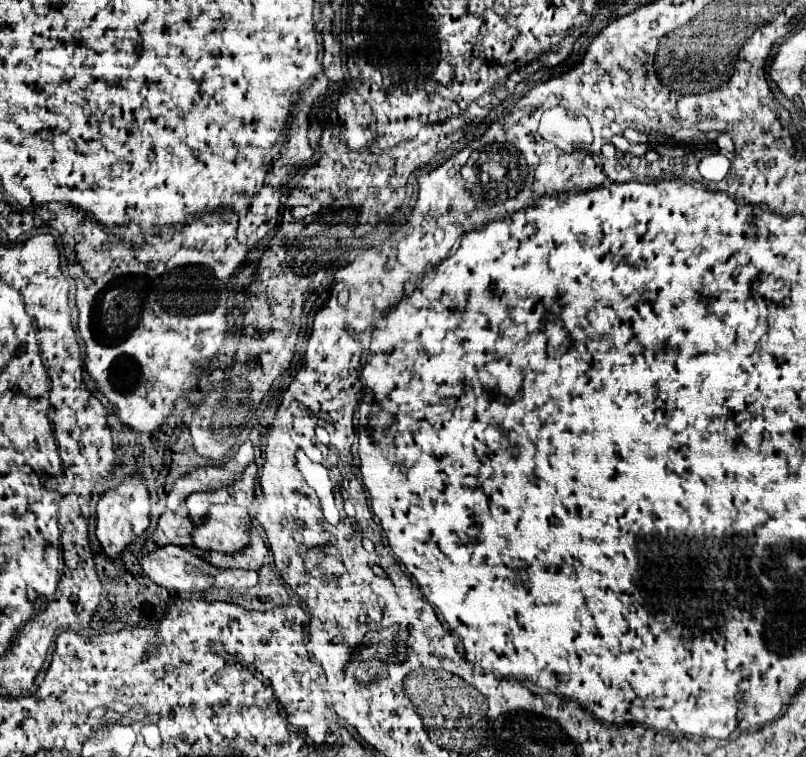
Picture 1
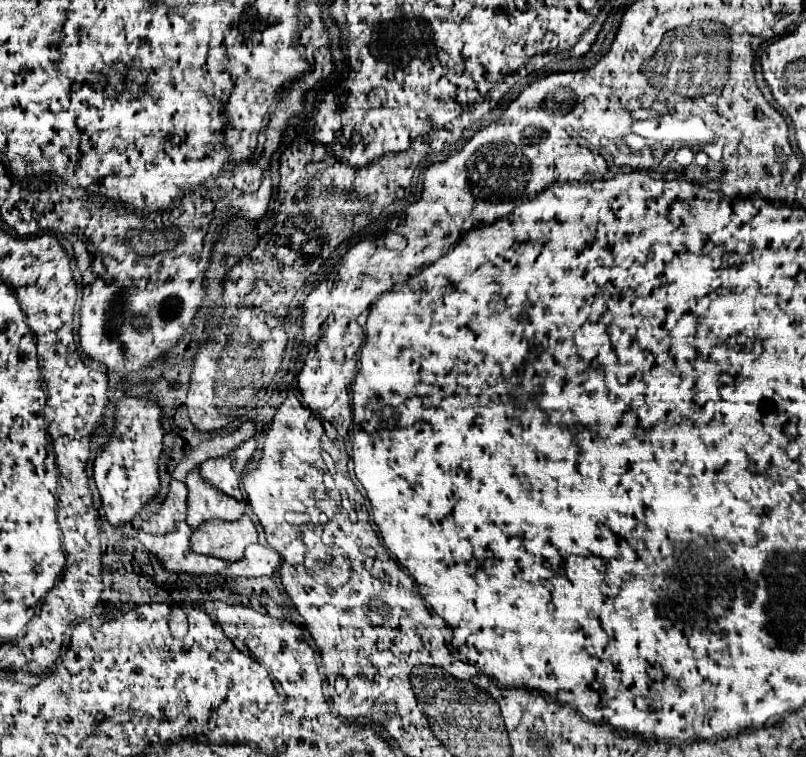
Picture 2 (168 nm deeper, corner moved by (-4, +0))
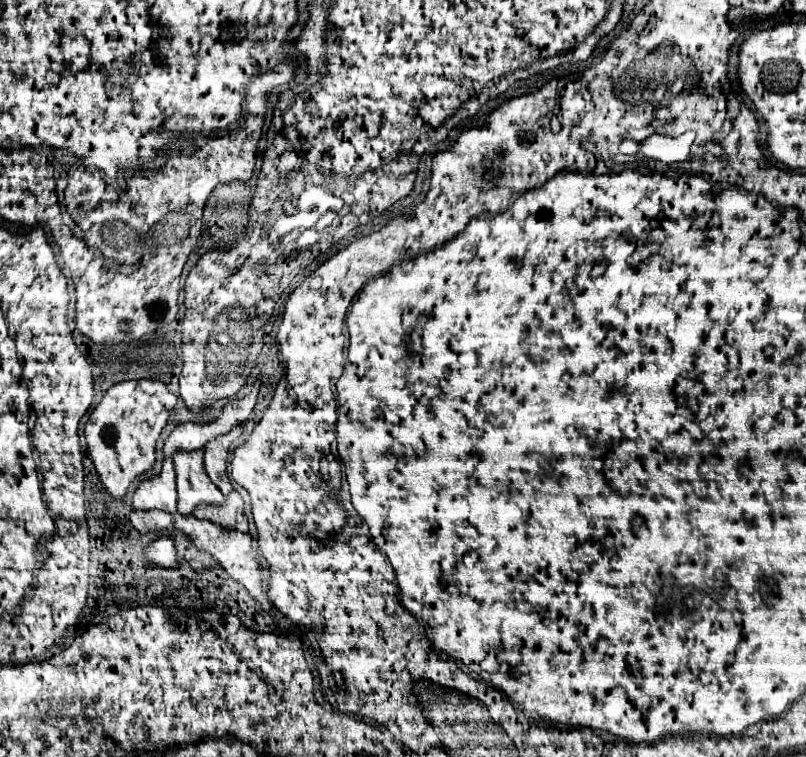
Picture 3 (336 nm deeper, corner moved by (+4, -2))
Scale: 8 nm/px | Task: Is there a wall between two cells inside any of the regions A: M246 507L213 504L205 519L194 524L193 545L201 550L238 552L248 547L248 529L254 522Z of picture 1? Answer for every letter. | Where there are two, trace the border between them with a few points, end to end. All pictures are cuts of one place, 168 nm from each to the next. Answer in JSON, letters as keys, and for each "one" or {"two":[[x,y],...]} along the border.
{"A":"one"}

